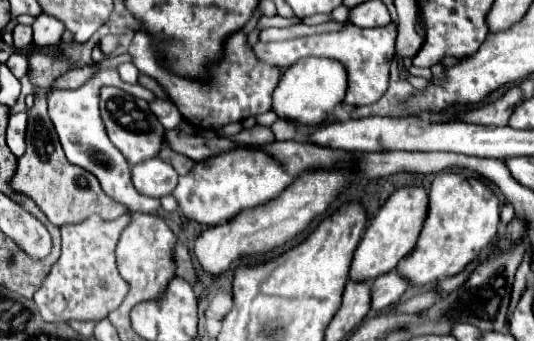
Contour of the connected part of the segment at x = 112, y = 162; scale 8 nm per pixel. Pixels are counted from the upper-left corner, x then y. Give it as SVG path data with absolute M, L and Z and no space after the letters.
M110 68L108 70L98 70L78 90L52 90L52 94L48 96L48 112L50 112L50 118L56 126L60 144L66 152L68 162L92 172L98 178L102 190L110 198L114 198L120 204L126 204L128 210L132 210L132 212L144 212L144 214L156 212L160 208L160 202L150 198L150 196L142 196L140 192L136 192L136 188L132 186L132 180L130 180L130 170L128 170L126 158L108 140L108 134L104 130L104 122L102 122L100 110L98 110L98 100L100 100L100 88L102 86L116 86L116 88L128 90L132 96L144 98L148 102L154 100L154 94L150 90L146 90L140 84L122 82L120 76L118 76L118 70L110 70Z

